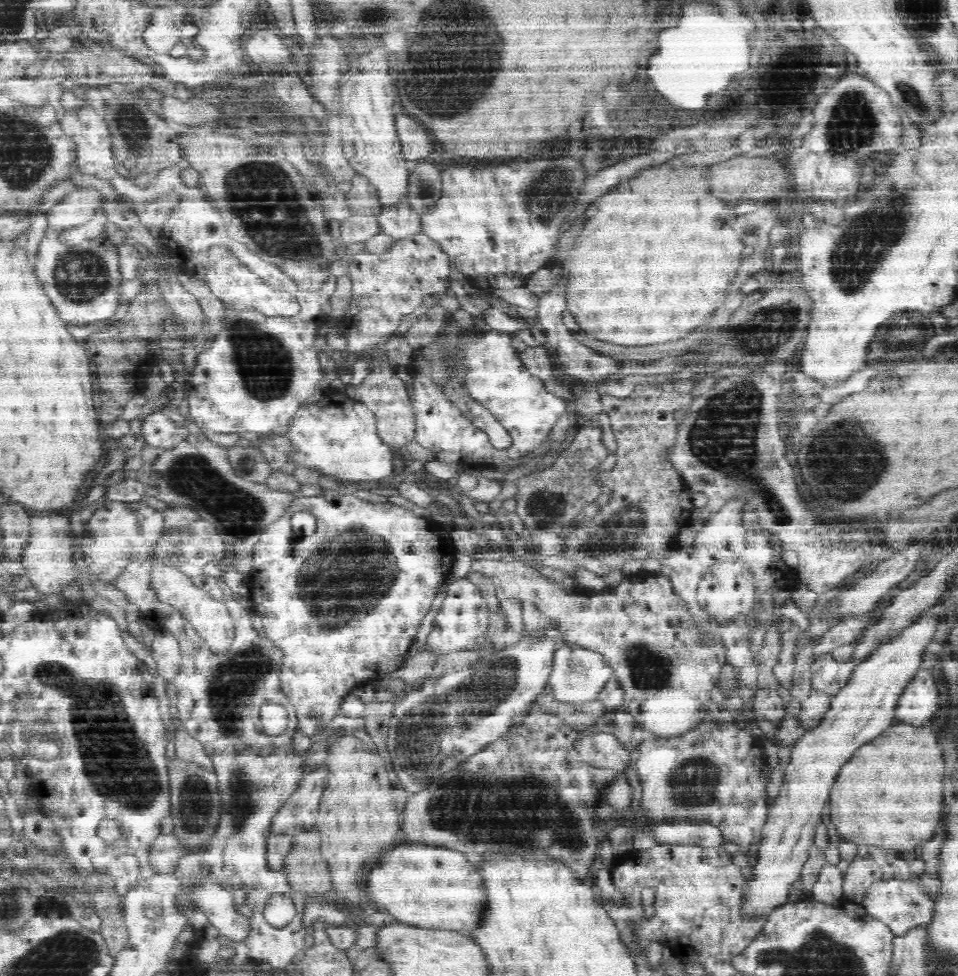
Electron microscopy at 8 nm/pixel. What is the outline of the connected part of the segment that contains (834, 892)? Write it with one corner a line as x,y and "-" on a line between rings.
822,864
812,894
816,901
836,903
844,897
844,873
836,864

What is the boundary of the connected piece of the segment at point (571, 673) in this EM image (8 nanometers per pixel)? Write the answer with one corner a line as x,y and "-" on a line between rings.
564,644
554,654
554,672
550,676
548,688
552,686
558,699
562,701
586,702
597,699
597,692
600,692
600,689
606,684
607,678
610,678
613,673
614,671
608,667
598,653
579,646

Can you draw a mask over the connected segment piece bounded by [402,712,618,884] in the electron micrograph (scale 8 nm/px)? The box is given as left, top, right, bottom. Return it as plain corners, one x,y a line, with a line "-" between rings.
532,712
526,714
518,726
522,726
522,732
526,732
530,740
558,742
558,746
510,748
516,744
492,740
422,792
410,795
402,814
403,838
409,843
458,849
466,852
476,864
486,856
544,854
562,863
584,884
601,848
602,834
596,834
600,840
594,836
592,812
598,802
603,803
602,790
618,772
582,762
574,750
578,729
568,724
566,748
560,748
564,722
554,714

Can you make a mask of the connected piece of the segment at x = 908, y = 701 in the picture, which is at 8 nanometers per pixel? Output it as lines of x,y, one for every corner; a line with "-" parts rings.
922,668
908,684
898,704
897,720
928,725
940,708
940,684
931,670

